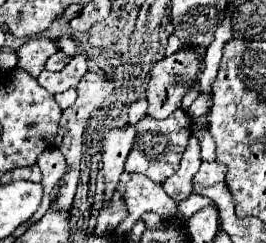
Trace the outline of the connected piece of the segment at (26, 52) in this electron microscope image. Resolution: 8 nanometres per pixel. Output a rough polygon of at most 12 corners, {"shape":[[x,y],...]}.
{"shape":[[30,40],[18,50],[18,68],[34,78],[58,52],[56,42]]}

